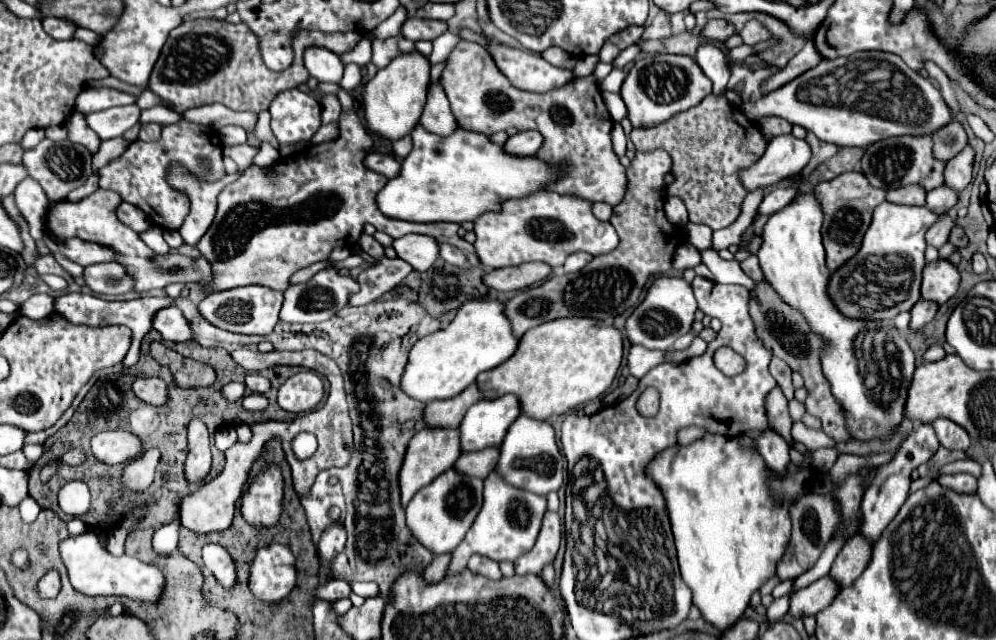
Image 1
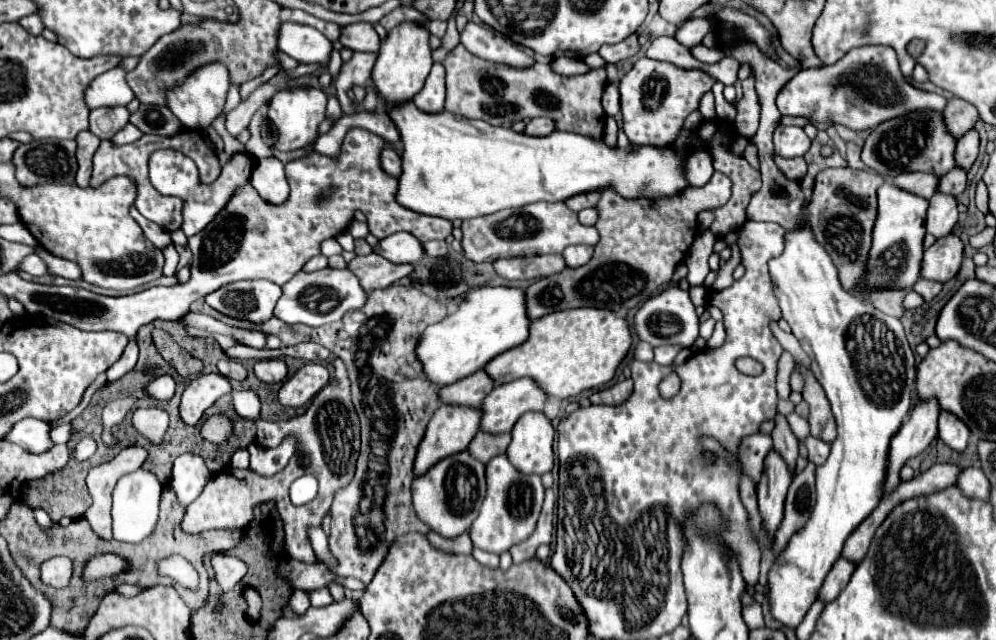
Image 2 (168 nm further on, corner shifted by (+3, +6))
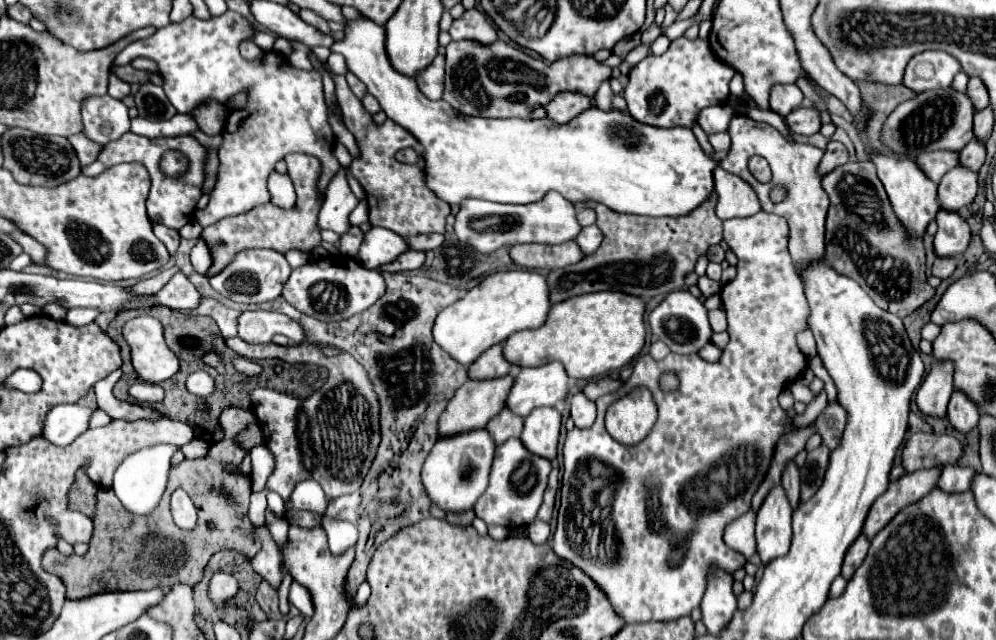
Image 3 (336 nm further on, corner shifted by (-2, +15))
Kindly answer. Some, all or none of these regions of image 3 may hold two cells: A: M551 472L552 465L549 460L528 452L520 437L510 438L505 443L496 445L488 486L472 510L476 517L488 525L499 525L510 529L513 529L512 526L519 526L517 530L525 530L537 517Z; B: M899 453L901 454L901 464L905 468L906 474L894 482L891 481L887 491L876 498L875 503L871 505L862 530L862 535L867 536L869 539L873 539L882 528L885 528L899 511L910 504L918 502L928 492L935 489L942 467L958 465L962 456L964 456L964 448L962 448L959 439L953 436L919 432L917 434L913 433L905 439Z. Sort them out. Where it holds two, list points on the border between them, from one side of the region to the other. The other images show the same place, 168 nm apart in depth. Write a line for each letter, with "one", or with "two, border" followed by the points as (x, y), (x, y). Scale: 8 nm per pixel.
A: one
B: two, border (941, 467), (921, 468), (906, 473)

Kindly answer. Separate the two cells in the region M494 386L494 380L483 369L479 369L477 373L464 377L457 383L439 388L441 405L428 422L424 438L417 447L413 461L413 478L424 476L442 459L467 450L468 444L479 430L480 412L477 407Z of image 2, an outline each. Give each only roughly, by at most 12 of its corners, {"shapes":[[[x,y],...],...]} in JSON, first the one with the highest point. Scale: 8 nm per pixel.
{"shapes":[[[479,369],[439,388],[441,404],[477,408],[494,386]],[[441,404],[426,426],[413,478],[467,450],[480,412]]]}

